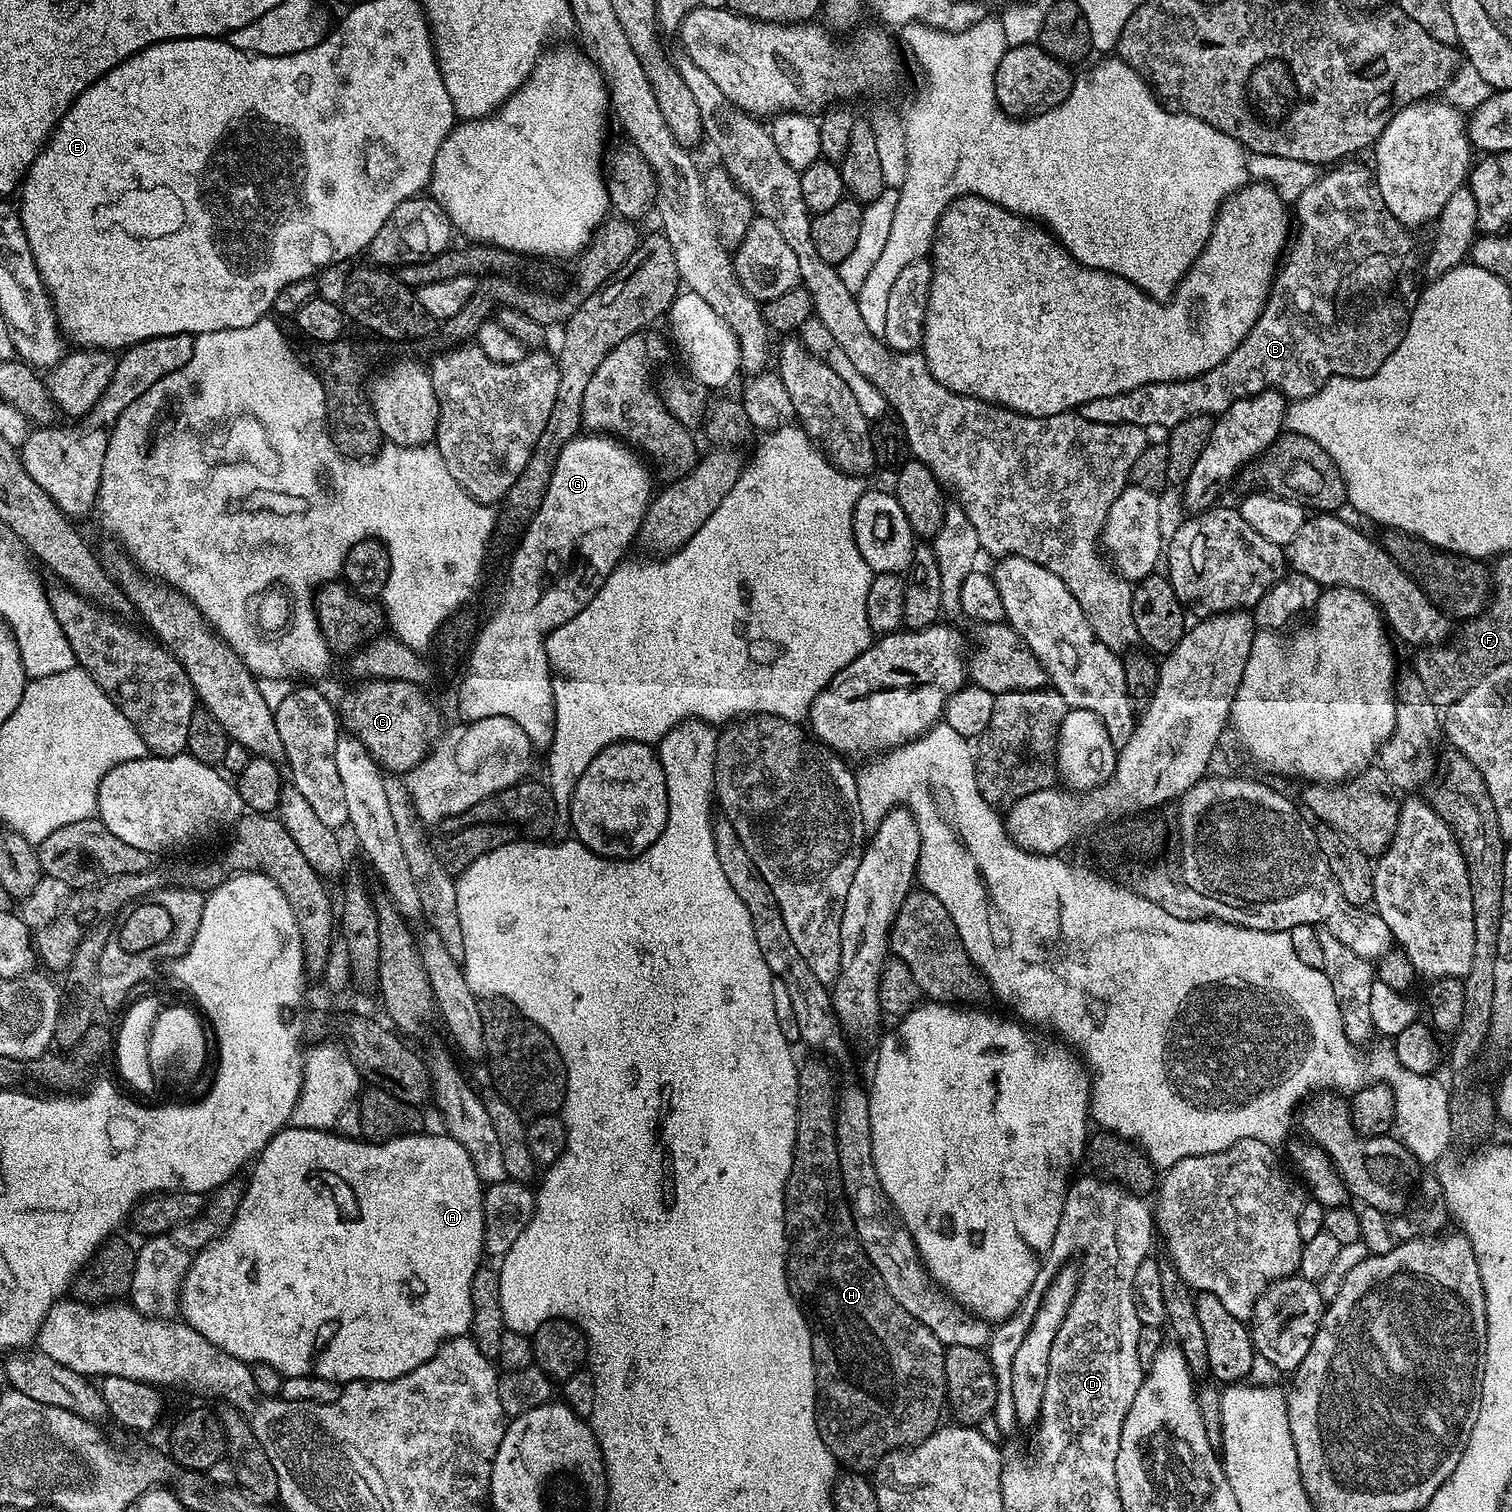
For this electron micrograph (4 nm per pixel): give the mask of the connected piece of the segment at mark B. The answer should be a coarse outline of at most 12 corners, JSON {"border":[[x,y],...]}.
{"border":[[1369,165],[1325,171],[1250,334],[1193,380],[1079,408],[1171,430],[1378,372],[1413,233]]}

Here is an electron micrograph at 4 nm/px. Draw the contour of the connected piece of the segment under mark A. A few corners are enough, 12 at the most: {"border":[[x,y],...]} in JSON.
{"border":[[286,1126],[179,1315],[281,1377],[472,1327],[450,1135]]}

